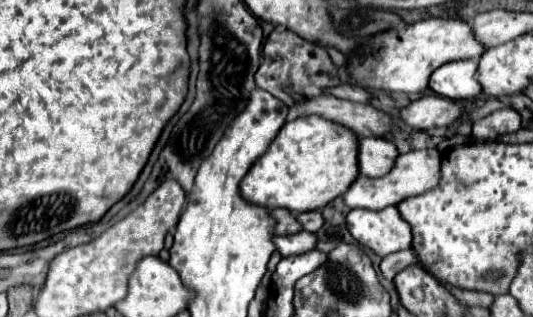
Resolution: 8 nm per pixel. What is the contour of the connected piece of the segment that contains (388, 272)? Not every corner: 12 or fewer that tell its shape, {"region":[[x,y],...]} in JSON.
{"region":[[413,250],[383,258],[381,274],[393,280],[403,268],[415,264]]}

